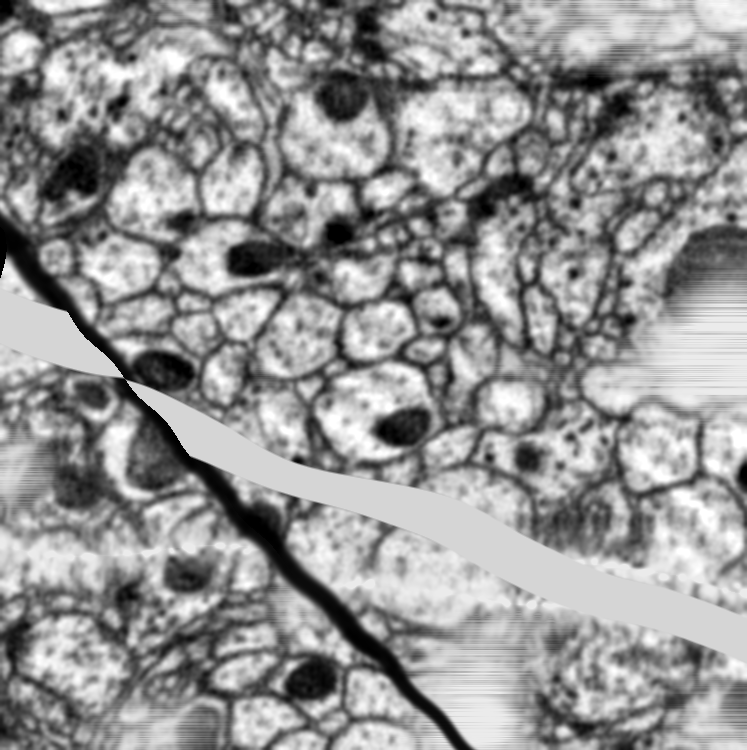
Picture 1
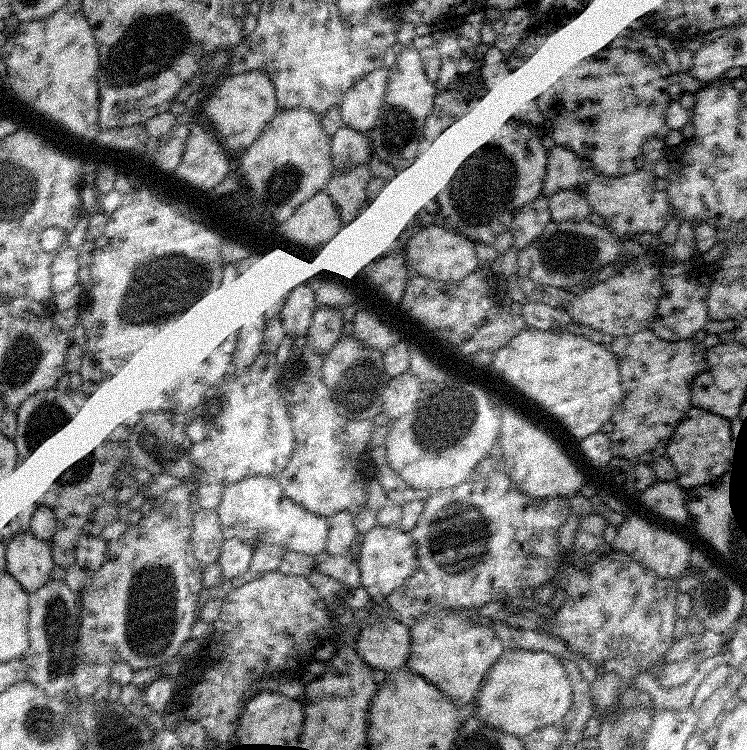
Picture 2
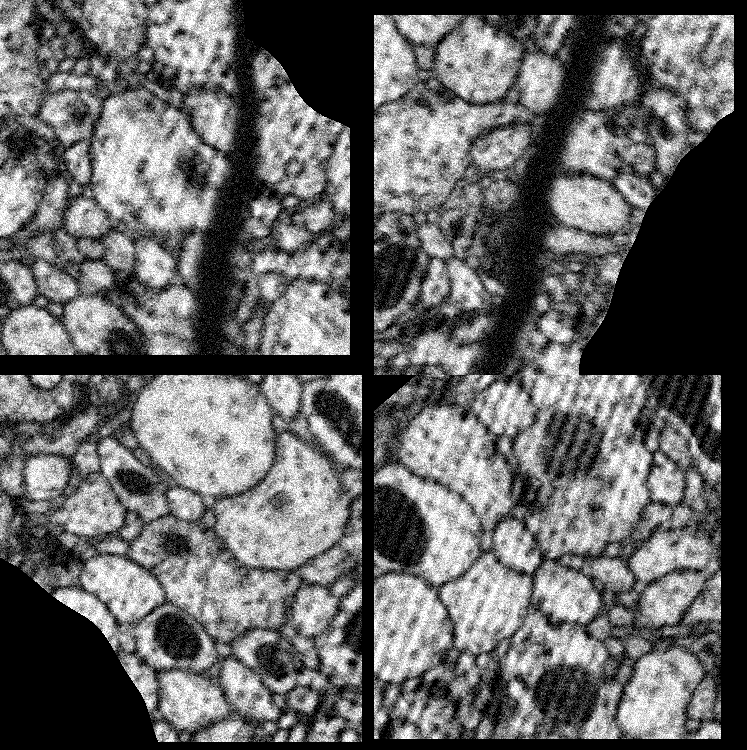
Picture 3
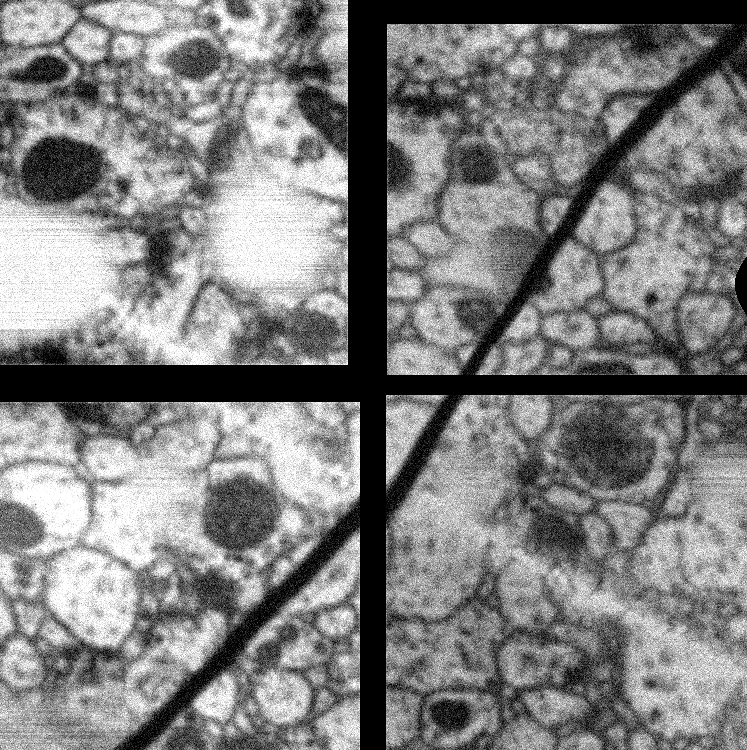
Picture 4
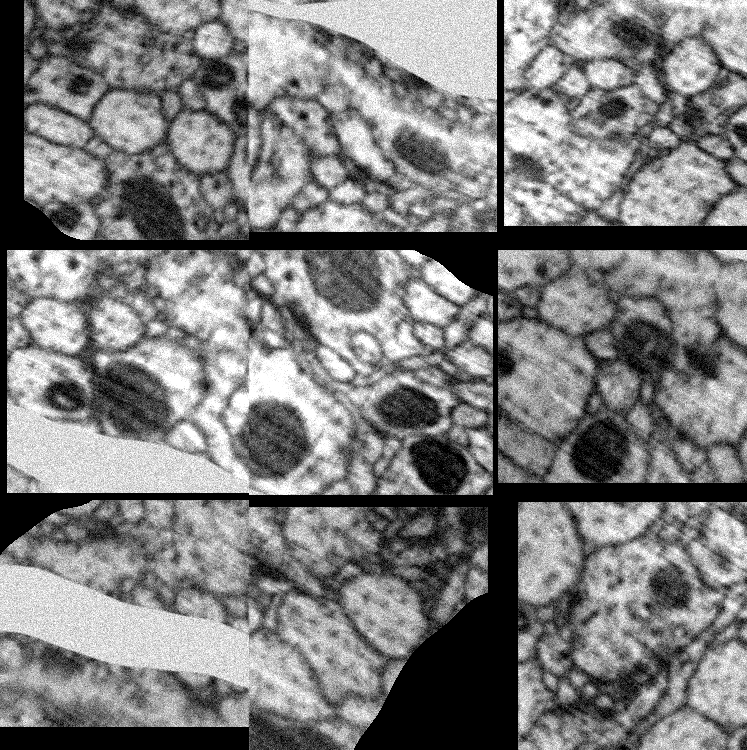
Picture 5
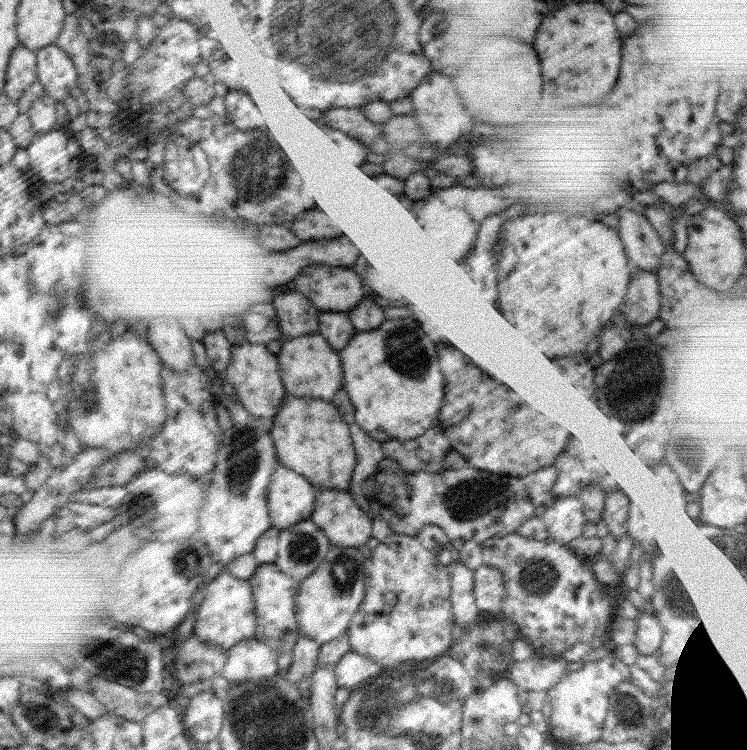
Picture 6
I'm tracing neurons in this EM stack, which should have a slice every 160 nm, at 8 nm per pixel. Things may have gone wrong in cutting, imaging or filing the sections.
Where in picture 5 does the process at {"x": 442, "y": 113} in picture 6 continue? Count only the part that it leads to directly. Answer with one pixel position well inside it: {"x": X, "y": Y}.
{"x": 722, "y": 552}

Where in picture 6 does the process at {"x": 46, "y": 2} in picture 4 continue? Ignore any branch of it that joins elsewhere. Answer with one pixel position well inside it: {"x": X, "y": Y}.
{"x": 40, "y": 17}

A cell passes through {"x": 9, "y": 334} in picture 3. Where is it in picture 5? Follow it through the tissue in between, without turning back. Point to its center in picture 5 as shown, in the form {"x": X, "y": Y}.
{"x": 573, "y": 303}

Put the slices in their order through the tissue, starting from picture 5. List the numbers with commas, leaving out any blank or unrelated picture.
5, 2, 4, 3, 1, 6

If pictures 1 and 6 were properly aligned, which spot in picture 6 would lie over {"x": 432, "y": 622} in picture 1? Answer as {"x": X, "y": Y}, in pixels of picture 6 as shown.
{"x": 615, "y": 294}

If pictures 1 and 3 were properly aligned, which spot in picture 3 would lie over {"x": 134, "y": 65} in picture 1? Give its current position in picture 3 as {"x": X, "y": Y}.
{"x": 328, "y": 335}

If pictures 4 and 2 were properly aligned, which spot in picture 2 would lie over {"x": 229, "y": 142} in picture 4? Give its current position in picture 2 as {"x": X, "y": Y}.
{"x": 153, "y": 445}

